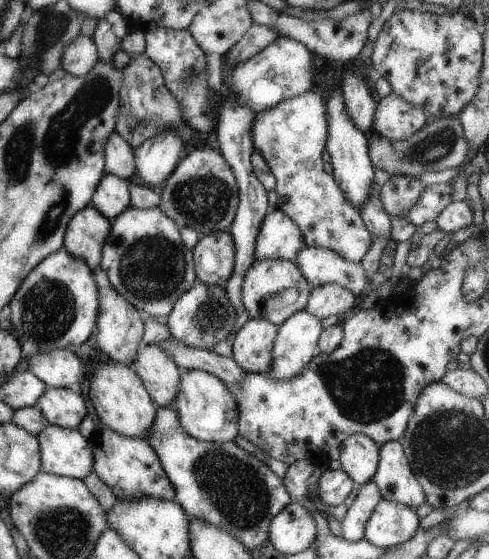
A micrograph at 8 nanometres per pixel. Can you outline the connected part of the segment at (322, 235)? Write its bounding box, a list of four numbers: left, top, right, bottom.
[252,90,373,262]

